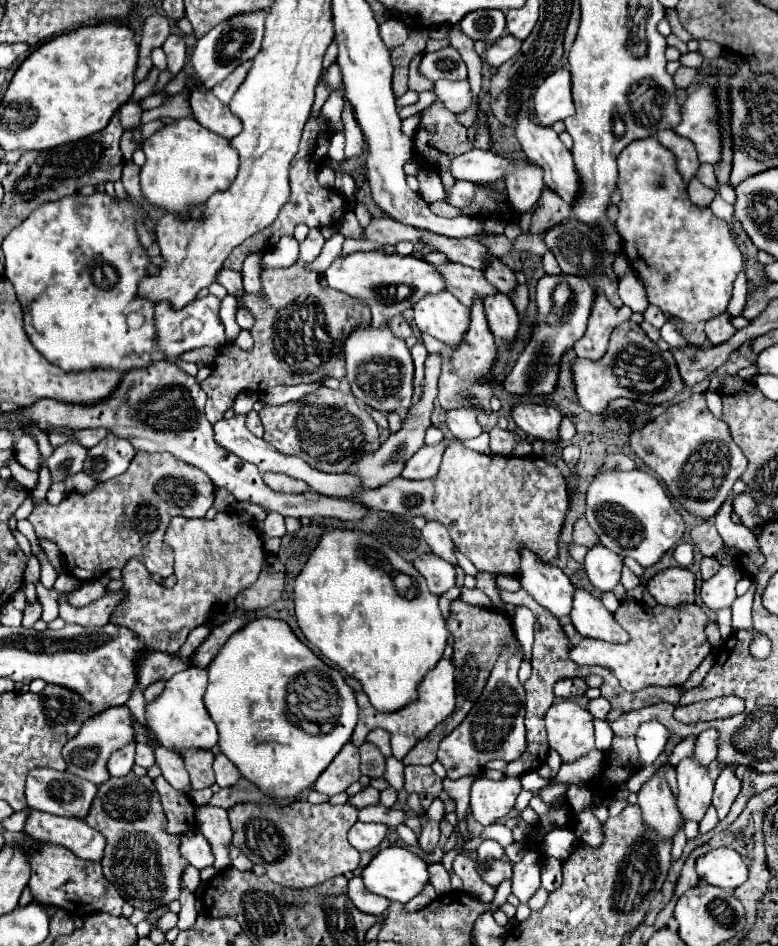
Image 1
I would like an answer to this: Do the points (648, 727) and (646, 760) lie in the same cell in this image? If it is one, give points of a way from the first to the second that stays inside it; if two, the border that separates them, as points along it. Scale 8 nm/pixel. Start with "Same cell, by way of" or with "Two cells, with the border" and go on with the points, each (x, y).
Same cell, by way of (650, 744)

